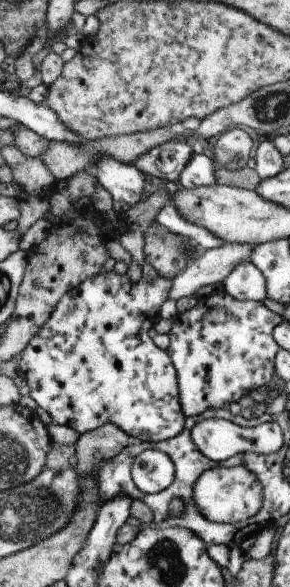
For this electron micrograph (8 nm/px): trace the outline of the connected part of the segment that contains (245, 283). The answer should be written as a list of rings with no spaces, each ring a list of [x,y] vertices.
[[[239,262],[222,281],[222,291],[237,301],[256,301],[265,298],[265,280],[249,262]]]

